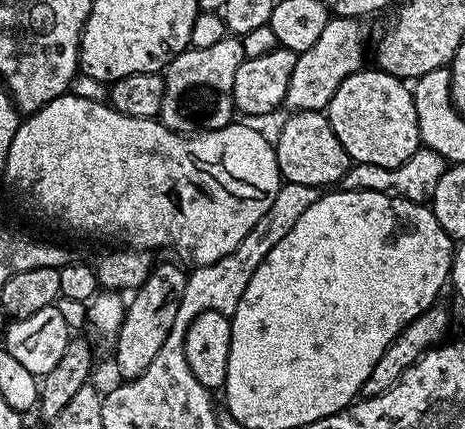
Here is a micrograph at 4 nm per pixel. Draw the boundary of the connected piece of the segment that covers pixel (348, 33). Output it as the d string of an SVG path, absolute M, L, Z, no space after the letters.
M330 17L329 23L319 32L319 40L297 56L295 72L291 72L291 84L287 84L284 105L290 111L319 110L328 107L331 96L355 71L362 69L365 62L365 26L361 18Z

